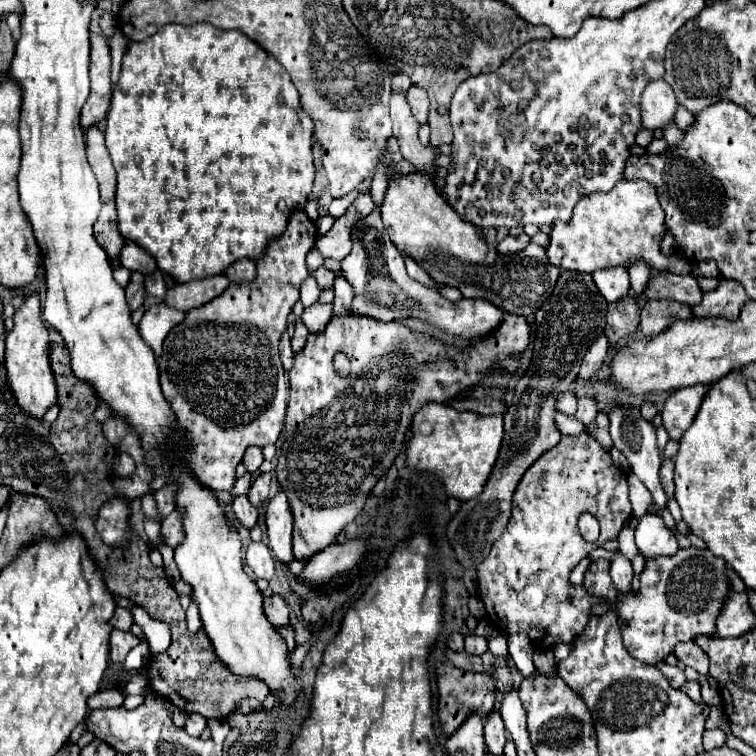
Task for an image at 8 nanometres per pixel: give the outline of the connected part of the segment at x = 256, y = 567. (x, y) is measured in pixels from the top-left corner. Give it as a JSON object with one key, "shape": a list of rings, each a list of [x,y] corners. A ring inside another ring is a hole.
{"shape":[[[251,543],[245,551],[245,563],[253,569],[253,573],[257,577],[263,577],[263,579],[271,579],[273,573],[275,573],[275,561],[273,561],[273,555],[271,551],[267,549],[265,543]]]}

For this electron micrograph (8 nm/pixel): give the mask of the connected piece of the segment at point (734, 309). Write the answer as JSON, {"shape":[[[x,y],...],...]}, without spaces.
{"shape":[[[719,281],[715,291],[703,293],[703,301],[693,307],[695,317],[723,317],[723,319],[737,319],[741,307],[749,301],[745,289],[737,281]]]}

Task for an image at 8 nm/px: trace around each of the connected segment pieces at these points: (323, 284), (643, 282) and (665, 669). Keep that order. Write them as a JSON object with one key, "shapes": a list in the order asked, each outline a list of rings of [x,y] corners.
{"shapes":[[[[319,267],[319,269],[315,269],[315,271],[313,271],[313,277],[315,277],[315,281],[319,283],[319,287],[321,287],[321,289],[329,289],[329,287],[333,287],[335,275],[333,275],[329,269]]],[[[641,261],[631,263],[631,267],[627,269],[629,277],[631,277],[631,291],[635,297],[643,297],[641,293],[647,289],[649,285],[649,267]]],[[[659,663],[657,667],[659,667],[661,673],[669,679],[669,683],[671,683],[673,689],[681,689],[681,685],[687,681],[687,677],[685,677],[685,673],[683,673],[681,667],[671,667],[671,665],[667,665],[667,663]]]]}

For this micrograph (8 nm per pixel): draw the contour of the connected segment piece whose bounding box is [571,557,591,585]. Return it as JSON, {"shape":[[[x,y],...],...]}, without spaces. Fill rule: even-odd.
{"shape":[[[585,557],[573,571],[571,571],[571,583],[573,585],[577,585],[577,583],[583,583],[583,575],[585,575],[585,571],[587,571],[587,567],[591,565],[591,559],[589,557]]]}

